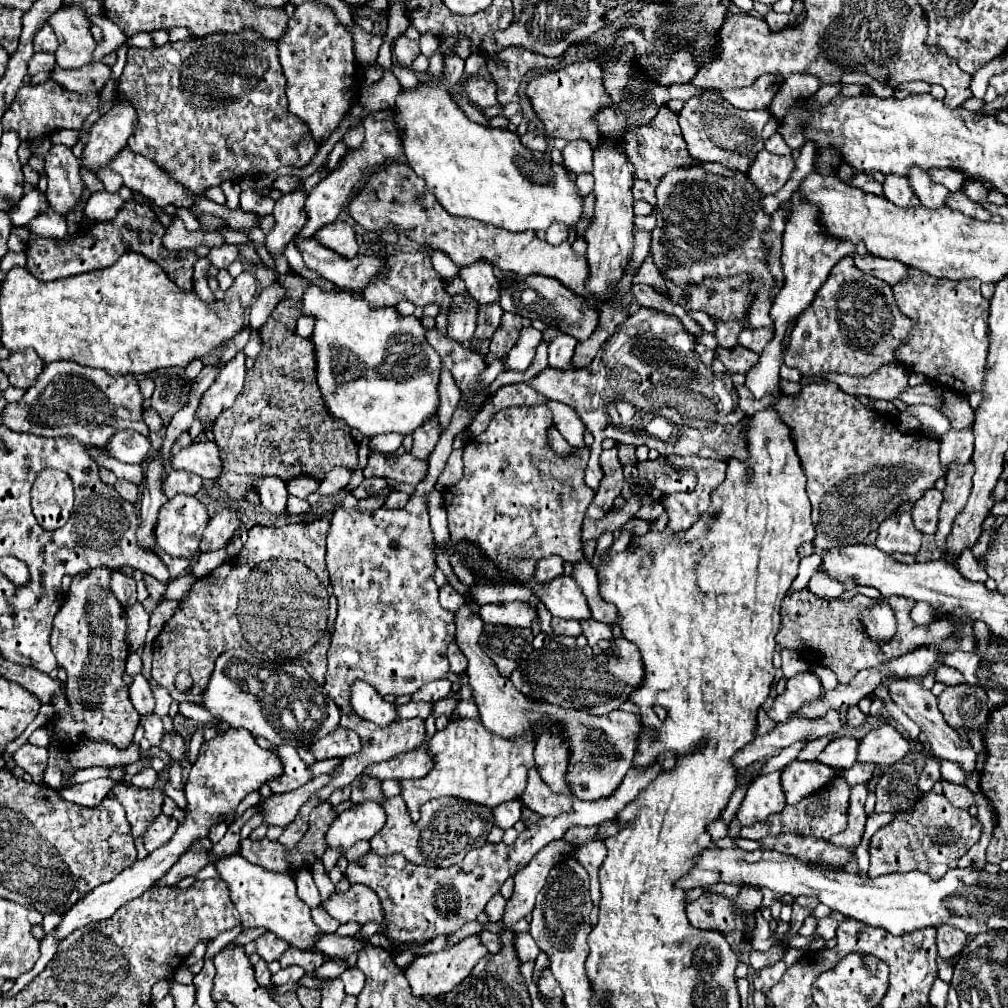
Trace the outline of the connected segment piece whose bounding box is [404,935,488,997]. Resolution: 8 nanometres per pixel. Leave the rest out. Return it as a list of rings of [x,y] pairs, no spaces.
[[[472,935],[472,937],[462,939],[460,943],[456,943],[452,947],[444,947],[438,953],[416,957],[404,969],[404,975],[406,975],[406,979],[408,979],[408,983],[410,983],[412,991],[414,991],[414,995],[418,995],[418,997],[438,997],[442,993],[452,991],[472,971],[472,967],[476,965],[476,961],[482,959],[486,953],[488,953],[488,949],[482,947],[482,943],[478,941],[476,935]]]

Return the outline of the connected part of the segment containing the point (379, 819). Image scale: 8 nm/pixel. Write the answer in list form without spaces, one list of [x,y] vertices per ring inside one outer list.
[[[372,801],[352,805],[334,819],[326,833],[326,843],[330,849],[338,849],[344,855],[350,847],[354,847],[354,843],[372,839],[384,823],[386,815],[382,805]]]

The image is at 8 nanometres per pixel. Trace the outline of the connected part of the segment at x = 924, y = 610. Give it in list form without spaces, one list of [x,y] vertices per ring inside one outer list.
[[[916,602],[911,617],[916,625],[928,625],[934,619],[934,608],[926,602]]]

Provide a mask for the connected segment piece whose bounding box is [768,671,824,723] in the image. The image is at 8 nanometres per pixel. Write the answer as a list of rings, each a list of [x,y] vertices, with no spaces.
[[[810,671],[800,673],[800,675],[786,681],[786,691],[774,699],[774,705],[772,705],[768,715],[776,723],[788,721],[802,707],[806,707],[806,703],[812,703],[814,699],[820,699],[820,695],[824,695],[824,689],[820,685],[818,675],[814,675]]]

